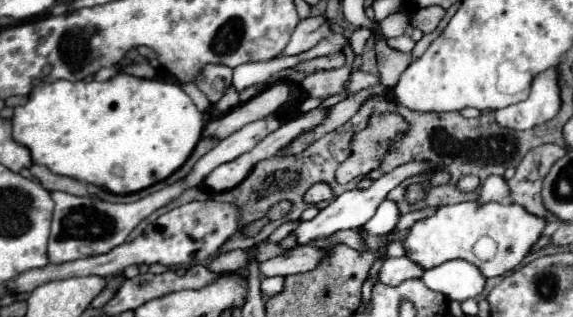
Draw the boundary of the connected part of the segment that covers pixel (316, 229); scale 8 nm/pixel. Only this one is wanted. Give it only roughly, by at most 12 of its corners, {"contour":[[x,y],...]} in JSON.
{"contour":[[407,163],[339,195],[293,231],[299,245],[363,227],[385,195],[431,163]]}

